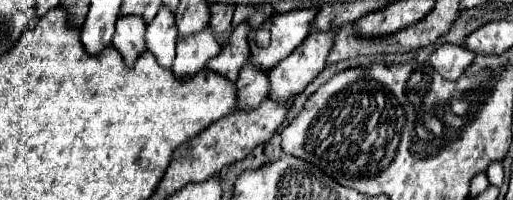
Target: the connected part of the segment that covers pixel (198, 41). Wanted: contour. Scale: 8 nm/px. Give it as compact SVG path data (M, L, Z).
M205 27L201 33L189 35L187 39L179 39L177 41L177 57L175 63L171 67L173 75L177 79L189 79L195 73L199 73L205 63L215 57L221 51L221 47L215 41L215 35L209 27Z

